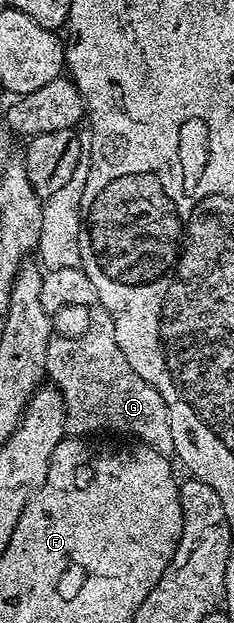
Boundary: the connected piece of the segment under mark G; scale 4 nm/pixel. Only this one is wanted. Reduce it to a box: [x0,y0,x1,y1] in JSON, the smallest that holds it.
[42,268,172,453]

